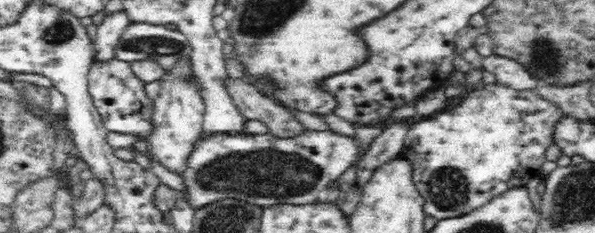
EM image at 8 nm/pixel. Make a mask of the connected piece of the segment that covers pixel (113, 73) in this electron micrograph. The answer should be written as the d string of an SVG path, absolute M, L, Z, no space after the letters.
M117 57L111 62L95 63L91 67L88 76L89 93L107 131L135 135L139 140L149 140L154 135L155 98L147 94L145 85L145 81L133 72L131 63Z

